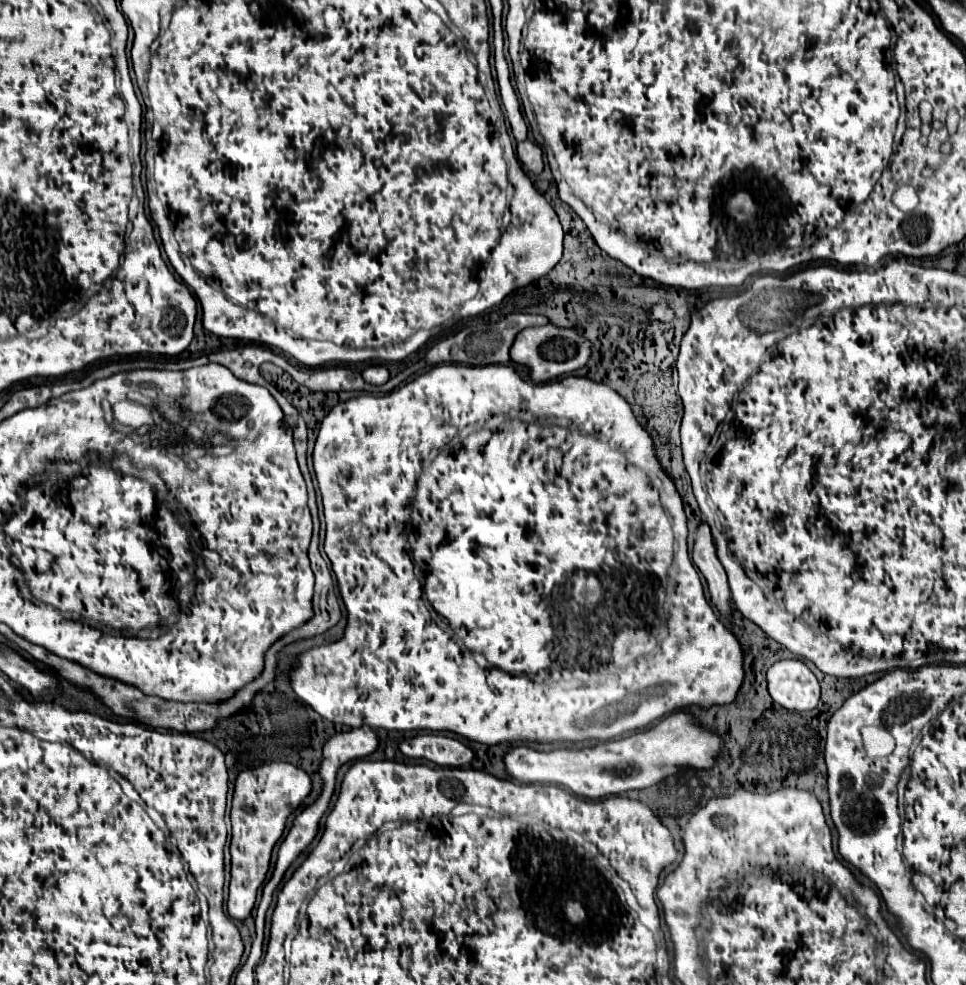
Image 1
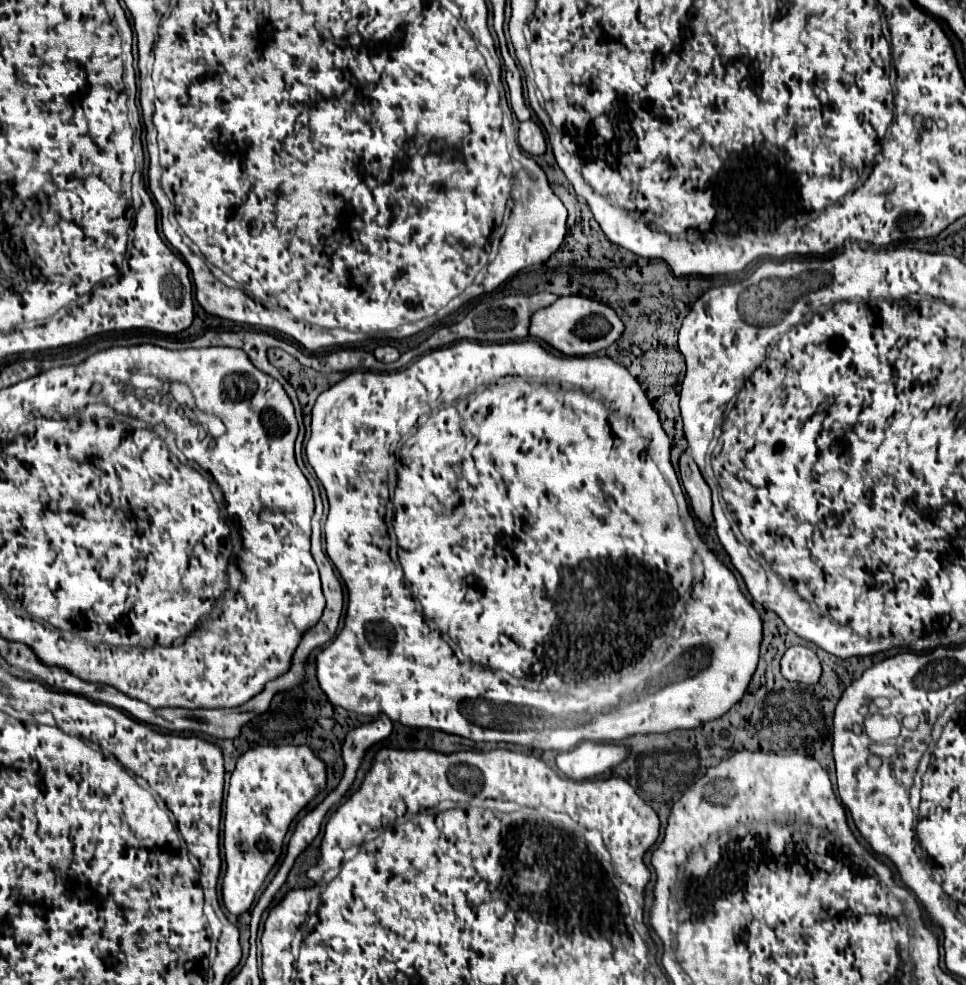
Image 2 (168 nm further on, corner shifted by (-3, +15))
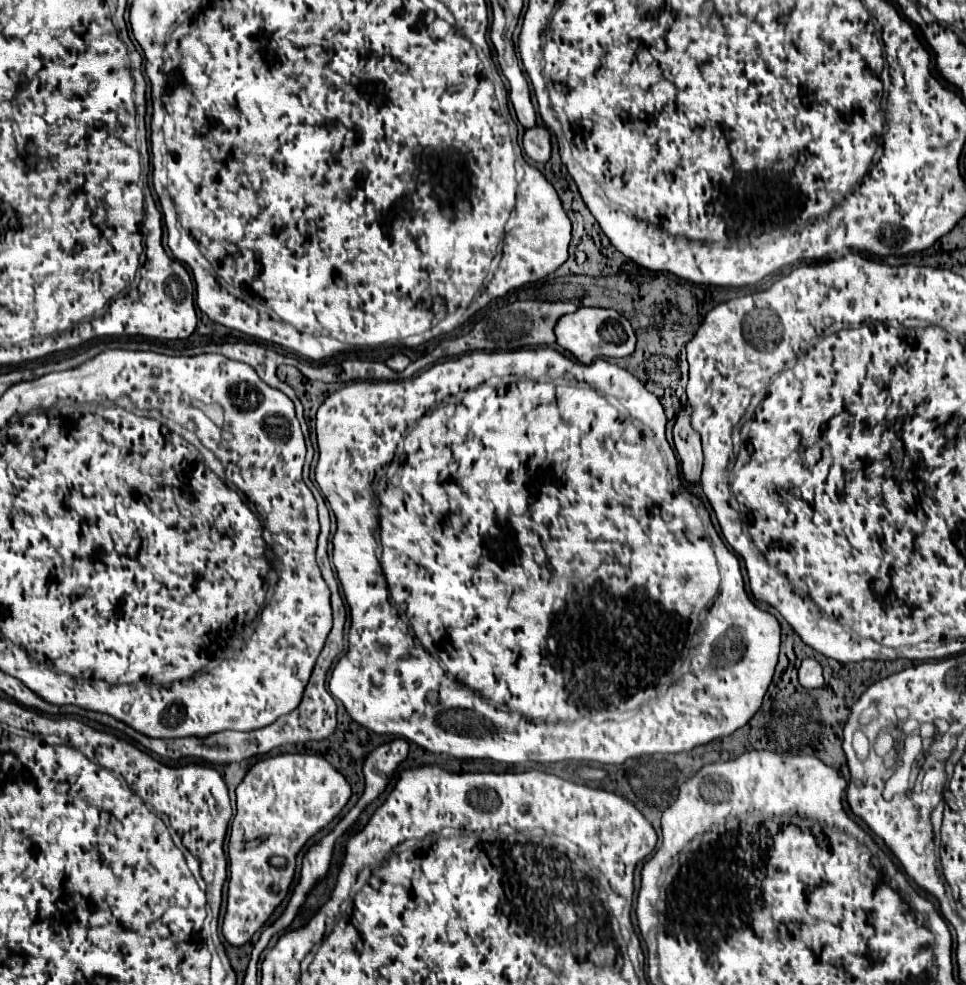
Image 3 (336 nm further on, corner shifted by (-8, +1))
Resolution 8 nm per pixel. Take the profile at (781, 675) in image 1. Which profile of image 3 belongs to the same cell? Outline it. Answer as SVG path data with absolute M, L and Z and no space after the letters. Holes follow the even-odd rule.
M806 658L802 664L800 664L800 670L798 670L798 682L800 686L804 688L820 688L824 684L824 676L822 676L822 666L812 660L812 658Z

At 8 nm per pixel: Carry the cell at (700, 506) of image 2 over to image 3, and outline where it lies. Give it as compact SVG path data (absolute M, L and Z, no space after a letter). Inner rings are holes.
M686 410L678 416L678 420L674 424L674 446L676 446L676 452L678 452L680 462L682 462L684 480L690 486L700 484L704 458L702 458L702 448L700 448L700 438L692 430Z

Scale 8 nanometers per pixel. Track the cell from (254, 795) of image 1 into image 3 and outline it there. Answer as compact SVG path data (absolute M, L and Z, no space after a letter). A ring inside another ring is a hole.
M278 754L256 762L244 780L236 788L236 816L232 818L228 860L230 860L230 882L228 882L228 906L222 924L226 942L232 946L246 944L252 934L270 918L274 908L286 898L290 882L294 878L296 854L300 848L326 824L340 814L346 806L352 790L344 776L322 756L312 754Z

